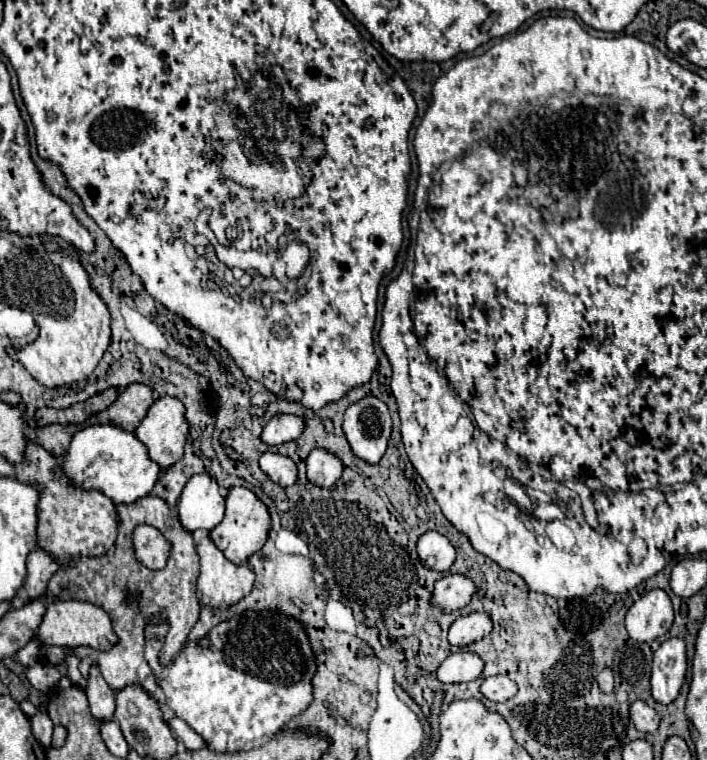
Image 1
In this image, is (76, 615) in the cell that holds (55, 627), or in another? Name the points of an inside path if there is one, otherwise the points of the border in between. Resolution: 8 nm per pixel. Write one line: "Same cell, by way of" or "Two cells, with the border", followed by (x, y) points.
Same cell, by way of (65, 619)

